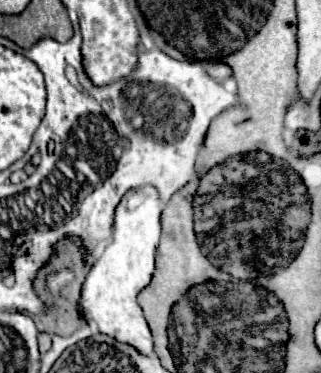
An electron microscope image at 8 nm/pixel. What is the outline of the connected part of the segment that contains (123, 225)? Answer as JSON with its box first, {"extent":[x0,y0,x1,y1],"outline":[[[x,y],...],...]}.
{"extent":[80,187,162,355],"outline":[[[136,187],[134,191],[126,191],[122,203],[118,203],[114,211],[112,241],[92,265],[80,301],[84,319],[96,321],[104,335],[136,347],[142,355],[152,353],[152,335],[136,297],[150,283],[154,273],[154,251],[160,241],[162,207],[156,187]]]}

